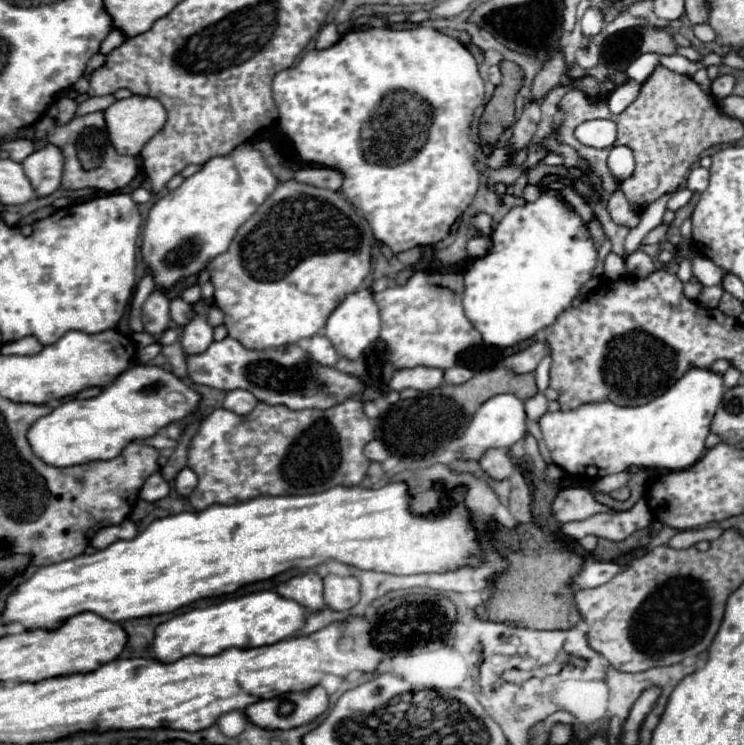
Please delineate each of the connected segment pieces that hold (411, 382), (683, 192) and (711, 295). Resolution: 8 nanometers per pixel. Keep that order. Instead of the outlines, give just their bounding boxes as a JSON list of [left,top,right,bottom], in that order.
[[390,367,444,391],[668,189,692,211],[696,287,724,309]]

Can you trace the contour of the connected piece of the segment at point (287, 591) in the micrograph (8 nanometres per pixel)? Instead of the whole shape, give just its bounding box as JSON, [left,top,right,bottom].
[276,571,326,613]

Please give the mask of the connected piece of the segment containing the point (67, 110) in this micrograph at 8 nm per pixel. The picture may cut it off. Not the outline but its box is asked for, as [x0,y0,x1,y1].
[58,99,78,123]

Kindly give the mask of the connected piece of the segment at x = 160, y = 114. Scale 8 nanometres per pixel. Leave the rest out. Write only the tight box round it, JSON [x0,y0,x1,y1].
[104,95,166,155]

